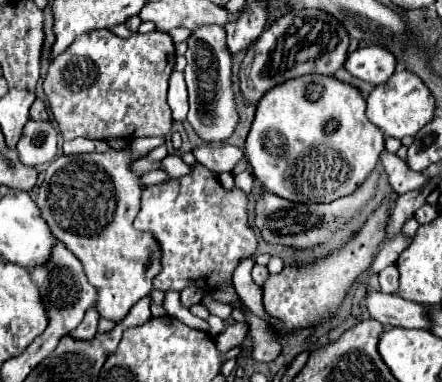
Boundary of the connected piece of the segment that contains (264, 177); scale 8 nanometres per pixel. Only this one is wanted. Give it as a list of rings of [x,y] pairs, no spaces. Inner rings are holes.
[[[325,75],[289,79],[269,91],[255,111],[245,143],[253,175],[275,195],[295,203],[329,203],[351,195],[379,163],[385,137],[365,117],[365,97]]]

